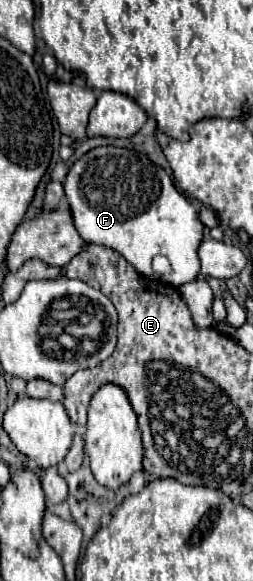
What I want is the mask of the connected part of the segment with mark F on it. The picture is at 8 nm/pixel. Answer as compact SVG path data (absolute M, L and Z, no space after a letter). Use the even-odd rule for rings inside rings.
M119 147L91 149L69 169L63 187L75 227L87 243L115 249L141 275L173 287L181 287L199 277L197 249L203 241L199 213L187 197L175 189L165 169L153 165L143 153ZM157 255L169 259L171 273L161 275L153 271L153 259Z

